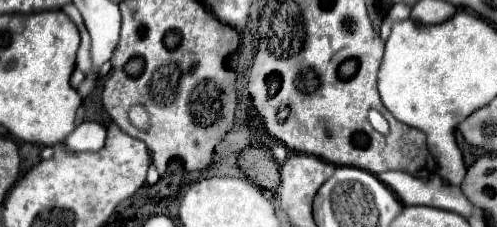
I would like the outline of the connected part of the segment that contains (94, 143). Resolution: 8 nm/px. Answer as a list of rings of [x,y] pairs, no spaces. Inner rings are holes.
[[[82,121],[66,139],[64,145],[72,151],[100,151],[106,141],[106,127],[96,121]]]

